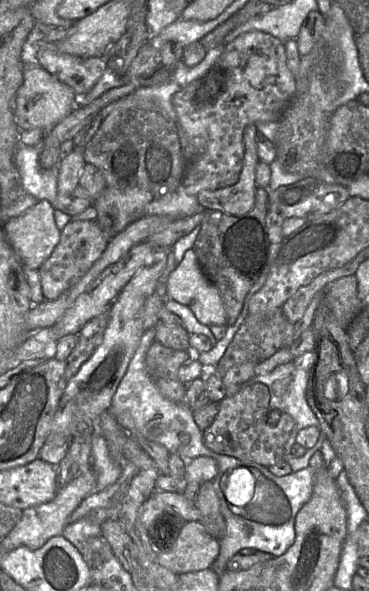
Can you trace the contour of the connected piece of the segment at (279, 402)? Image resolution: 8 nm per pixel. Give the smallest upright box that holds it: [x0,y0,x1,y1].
[249,362,319,454]

